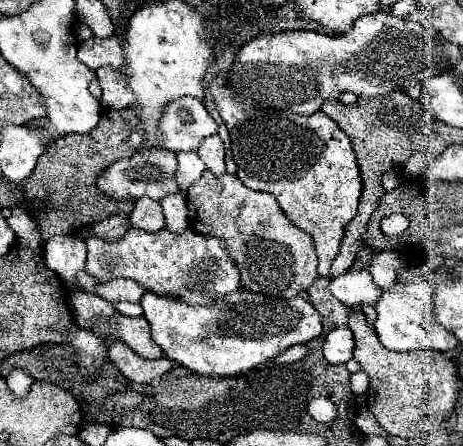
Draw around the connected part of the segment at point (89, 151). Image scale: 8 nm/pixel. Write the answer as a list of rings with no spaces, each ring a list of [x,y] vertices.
[[[133,107],[125,109],[105,109],[101,113],[99,125],[89,135],[67,135],[49,145],[49,149],[39,157],[33,175],[23,181],[23,191],[31,203],[41,203],[45,213],[35,215],[37,227],[43,239],[51,235],[75,235],[79,229],[101,221],[105,217],[125,213],[129,215],[133,209],[133,201],[113,201],[95,187],[97,175],[121,157],[129,157],[135,151],[143,151],[153,147],[149,137],[145,137],[145,129],[141,119],[137,117]]]

